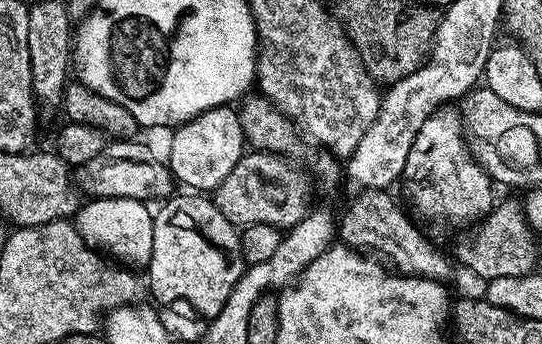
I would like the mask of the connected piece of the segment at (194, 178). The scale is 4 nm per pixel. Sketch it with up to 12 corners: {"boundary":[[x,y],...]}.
{"boundary":[[211,108],[171,133],[167,163],[211,193],[246,151],[240,113]]}

